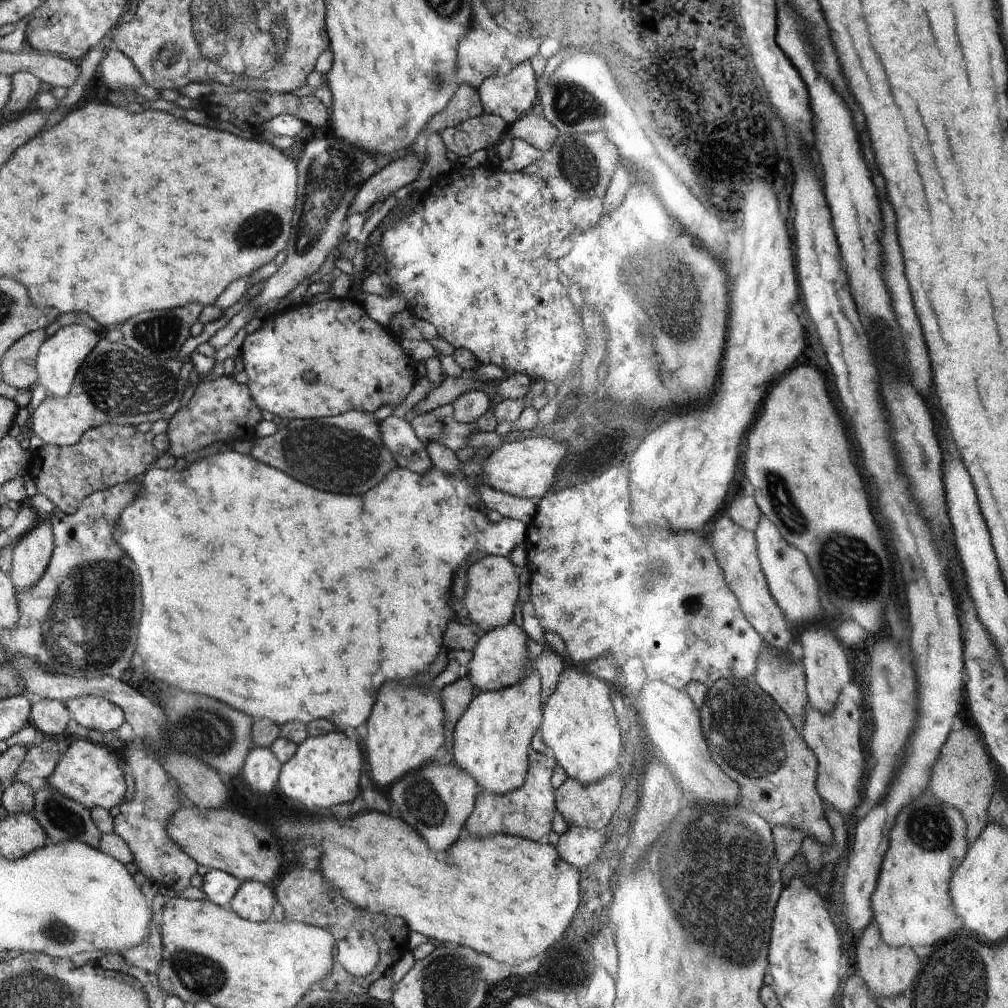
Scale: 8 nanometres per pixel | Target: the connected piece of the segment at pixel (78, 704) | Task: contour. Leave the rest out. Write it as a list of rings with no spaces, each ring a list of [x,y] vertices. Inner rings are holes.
[[[82,696],[72,698],[65,703],[71,714],[71,719],[78,725],[99,733],[118,730],[124,724],[124,712],[119,705],[100,696]]]

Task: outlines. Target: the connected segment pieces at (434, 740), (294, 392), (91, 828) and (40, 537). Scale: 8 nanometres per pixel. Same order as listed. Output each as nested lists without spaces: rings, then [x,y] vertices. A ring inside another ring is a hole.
[[[390,682],[380,688],[376,704],[372,708],[372,716],[368,718],[366,739],[363,742],[363,750],[366,762],[369,764],[369,774],[372,782],[380,788],[394,785],[394,783],[407,772],[418,770],[429,764],[434,754],[445,744],[443,731],[444,711],[438,692],[430,692],[429,686],[412,687],[406,682]]]
[[[324,300],[317,304],[303,302],[278,313],[271,312],[256,332],[247,334],[240,356],[248,375],[246,385],[256,406],[289,421],[339,416],[349,411],[374,413],[380,406],[399,405],[418,379],[417,361],[402,348],[394,330],[374,322],[356,304],[340,300]],[[306,370],[316,374],[312,382],[304,380]]]
[[[44,784],[42,788],[34,793],[32,816],[43,826],[43,829],[47,830],[48,836],[52,838],[52,844],[76,840],[90,845],[91,848],[99,849],[101,833],[92,821],[91,810],[84,808],[82,804],[78,804],[70,798],[66,798],[64,794],[60,794],[58,790],[54,790],[48,784]]]
[[[48,518],[40,519],[19,541],[13,547],[9,573],[17,593],[30,591],[50,566],[55,549],[54,526]]]

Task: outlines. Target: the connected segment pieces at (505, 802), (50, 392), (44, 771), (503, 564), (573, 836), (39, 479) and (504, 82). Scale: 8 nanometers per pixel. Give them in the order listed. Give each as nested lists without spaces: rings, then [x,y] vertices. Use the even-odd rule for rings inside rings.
[[[530,750],[529,769],[524,784],[506,794],[480,790],[475,798],[474,808],[465,822],[464,831],[470,832],[470,837],[514,835],[533,841],[549,834],[552,831],[552,819],[556,811],[555,790],[552,788],[550,778],[556,765],[557,762],[553,757]]]
[[[74,324],[63,326],[50,338],[44,340],[43,347],[39,349],[38,359],[35,363],[36,373],[38,374],[38,386],[46,390],[48,397],[64,398],[68,396],[78,368],[84,362],[84,358],[92,352],[92,348],[98,343],[98,336],[84,324]]]
[[[40,735],[39,741],[26,750],[26,755],[18,772],[16,781],[28,784],[32,778],[48,778],[59,762],[58,744],[53,739]]]
[[[486,555],[481,560],[472,560],[468,568],[468,585],[465,587],[464,598],[458,602],[458,608],[464,607],[468,610],[466,621],[477,624],[485,632],[512,622],[519,597],[519,578],[515,564],[509,557]]]
[[[568,827],[560,835],[556,846],[558,854],[580,871],[596,867],[597,858],[606,842],[602,831],[586,827]]]
[[[102,424],[88,431],[77,444],[68,447],[44,445],[31,452],[28,475],[36,483],[38,493],[46,496],[57,511],[74,515],[88,496],[147,472],[150,464],[160,456],[152,445],[154,437],[151,431],[138,432],[134,426]]]
[[[529,61],[515,66],[510,72],[485,78],[477,88],[484,113],[498,115],[510,126],[531,112],[534,100],[539,96],[537,82]]]

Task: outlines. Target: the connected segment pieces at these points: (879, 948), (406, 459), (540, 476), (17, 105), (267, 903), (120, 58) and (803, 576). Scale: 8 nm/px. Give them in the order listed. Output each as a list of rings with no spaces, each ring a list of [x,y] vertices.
[[[873,921],[865,930],[856,948],[857,974],[866,984],[869,992],[875,996],[894,998],[900,994],[910,994],[917,976],[922,969],[922,960],[918,960],[914,950],[908,946],[888,947],[881,940],[877,923]]]
[[[392,414],[379,423],[379,431],[381,439],[387,446],[387,449],[392,453],[398,467],[421,475],[434,468],[425,444],[415,435],[412,425],[406,419]]]
[[[554,432],[550,436],[534,434],[528,437],[512,440],[496,448],[482,463],[483,482],[497,491],[533,500],[540,500],[548,488],[554,484],[556,470],[564,458],[564,445]]]
[[[18,72],[12,77],[12,93],[2,114],[23,113],[31,109],[37,96],[45,89],[45,85],[28,72]]]
[[[242,881],[234,898],[228,906],[239,918],[248,920],[254,923],[262,923],[273,918],[273,908],[277,904],[275,894],[271,886],[264,885],[255,881]]]
[[[118,49],[110,50],[104,60],[101,60],[97,75],[103,78],[112,90],[126,93],[145,83],[130,58]]]
[[[762,516],[756,530],[757,555],[766,577],[770,592],[778,606],[782,609],[785,619],[790,626],[809,626],[816,620],[816,616],[822,612],[818,602],[818,588],[816,577],[810,568],[808,559],[798,548],[792,548],[788,542],[782,540],[778,528]]]

